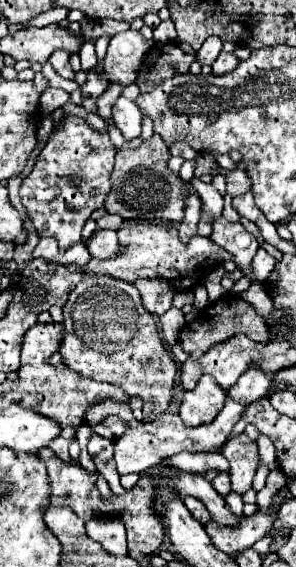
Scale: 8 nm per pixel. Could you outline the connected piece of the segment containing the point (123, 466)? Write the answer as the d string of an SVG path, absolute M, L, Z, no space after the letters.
M229 395L225 399L225 405L221 409L221 413L215 417L213 423L209 425L201 425L201 427L185 427L179 415L173 413L161 413L161 417L153 419L153 421L137 421L129 409L127 403L119 405L115 401L107 401L107 403L99 403L97 407L93 405L91 411L87 411L87 423L99 423L99 415L117 415L121 419L125 419L131 427L131 431L127 431L127 435L123 435L121 439L115 441L115 449L113 449L113 457L115 457L115 467L119 475L127 475L127 473L145 473L149 467L159 465L165 457L175 455L179 451L215 451L221 449L223 443L227 441L233 425L241 419L245 411L245 405L241 405L239 401L233 401Z

